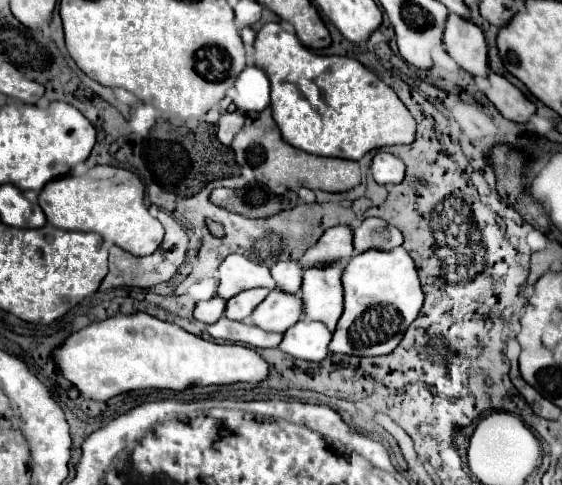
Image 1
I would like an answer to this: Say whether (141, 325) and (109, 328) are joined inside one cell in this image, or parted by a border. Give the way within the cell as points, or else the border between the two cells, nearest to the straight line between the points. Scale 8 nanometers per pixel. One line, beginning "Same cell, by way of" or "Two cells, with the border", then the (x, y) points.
Same cell, by way of (117, 327)

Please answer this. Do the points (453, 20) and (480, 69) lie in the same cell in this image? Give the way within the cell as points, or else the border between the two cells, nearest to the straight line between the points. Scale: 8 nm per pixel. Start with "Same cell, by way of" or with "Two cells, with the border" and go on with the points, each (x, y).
Same cell, by way of (459, 46)

